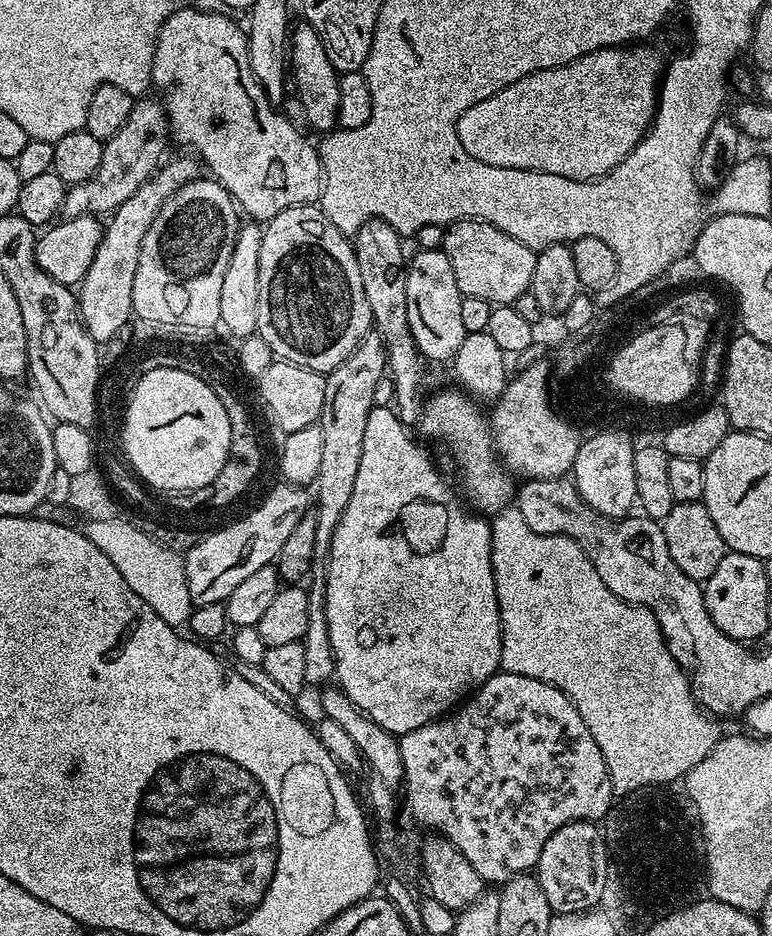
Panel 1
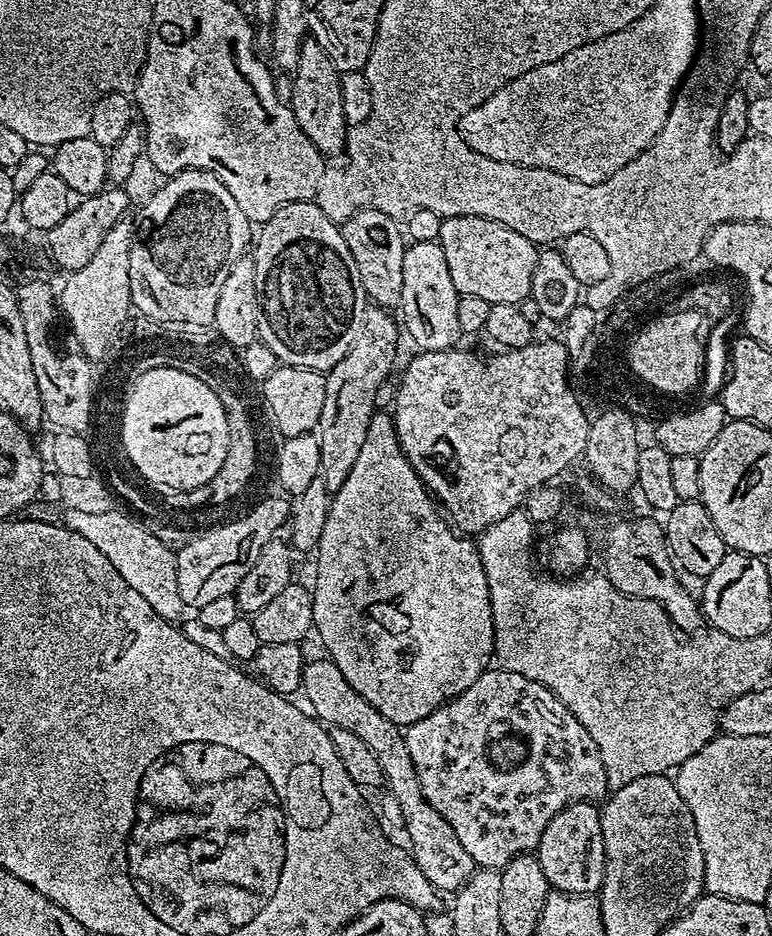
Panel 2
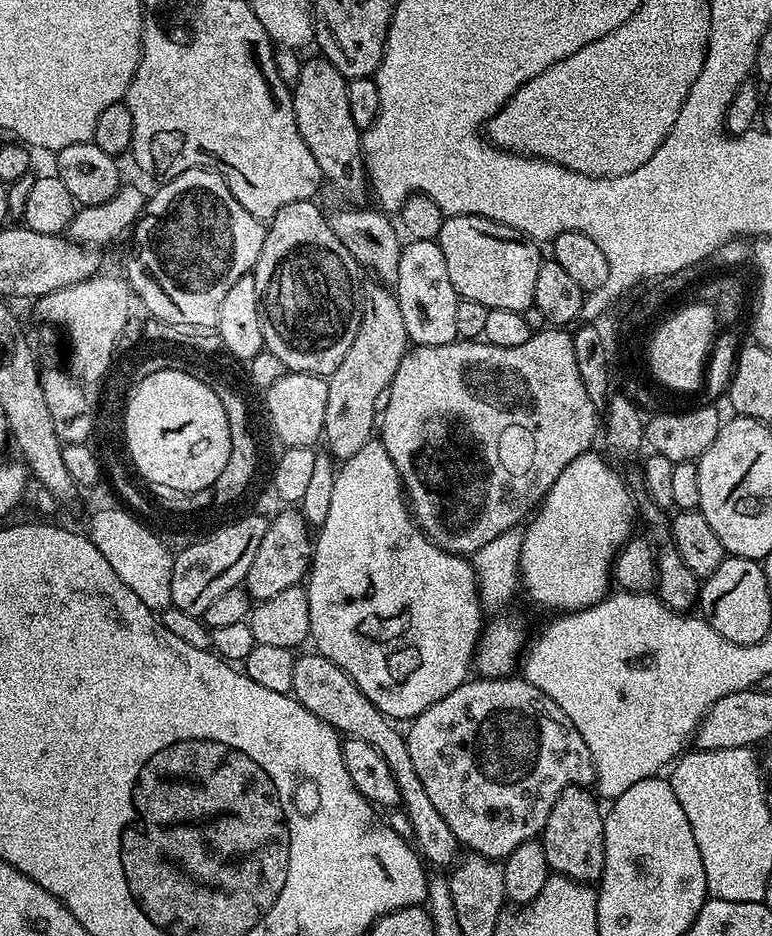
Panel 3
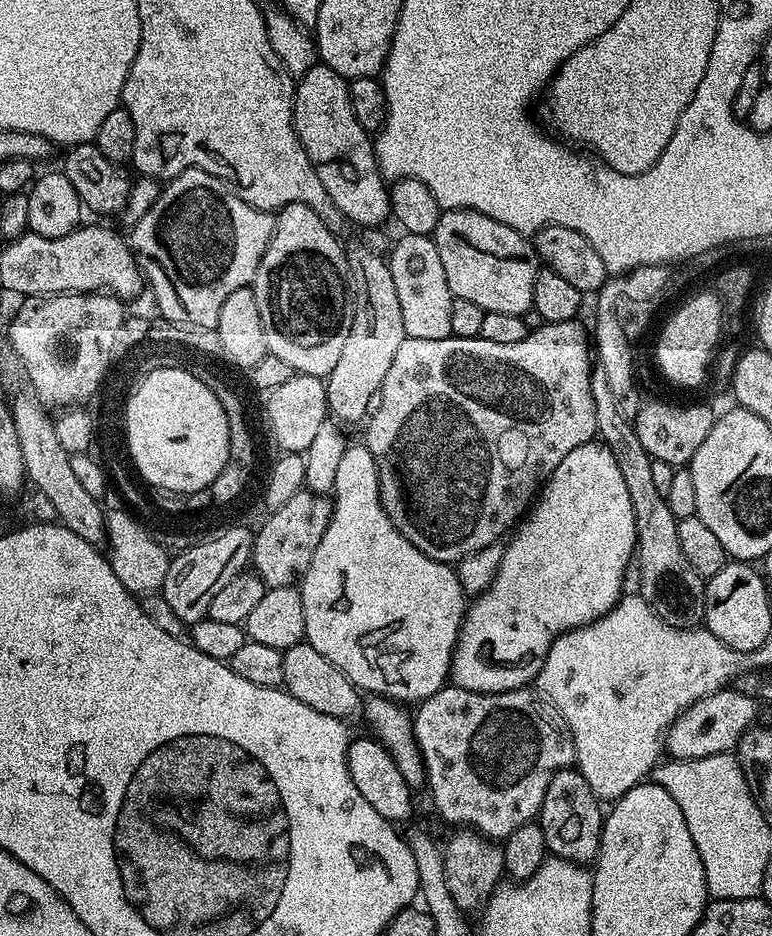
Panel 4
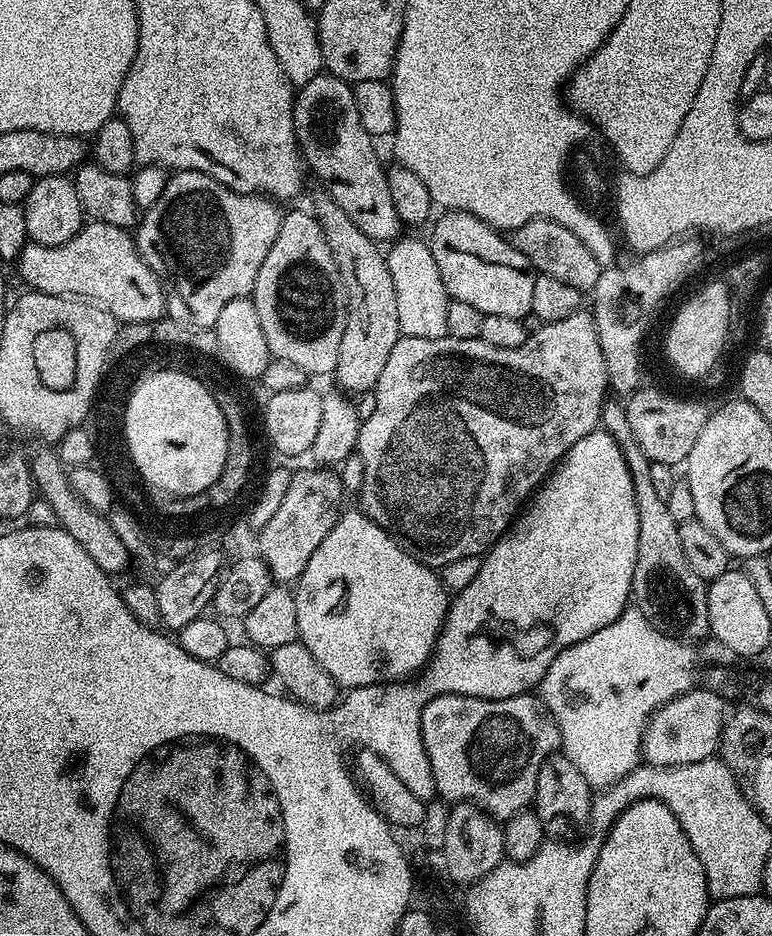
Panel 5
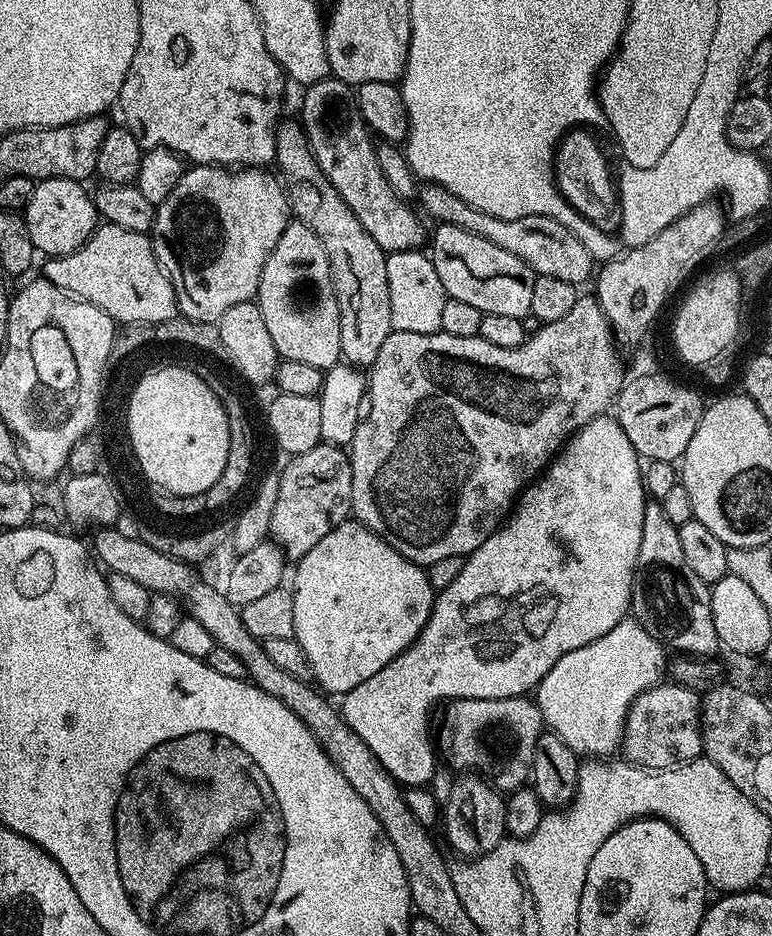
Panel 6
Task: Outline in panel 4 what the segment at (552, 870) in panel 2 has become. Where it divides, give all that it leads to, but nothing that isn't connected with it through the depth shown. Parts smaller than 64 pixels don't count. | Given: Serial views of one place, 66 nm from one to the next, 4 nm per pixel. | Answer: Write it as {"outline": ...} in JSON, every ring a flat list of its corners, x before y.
{"outline":[[575,767,558,770,554,774,554,778,550,778,550,786,546,786,546,798,542,798,538,817,540,829,548,843,548,852,558,860,569,860,585,866,591,865,602,852,605,813,600,812,600,808,602,808,602,801,594,794,594,790,590,790,590,782,586,782,586,778,582,778,579,770]]}

